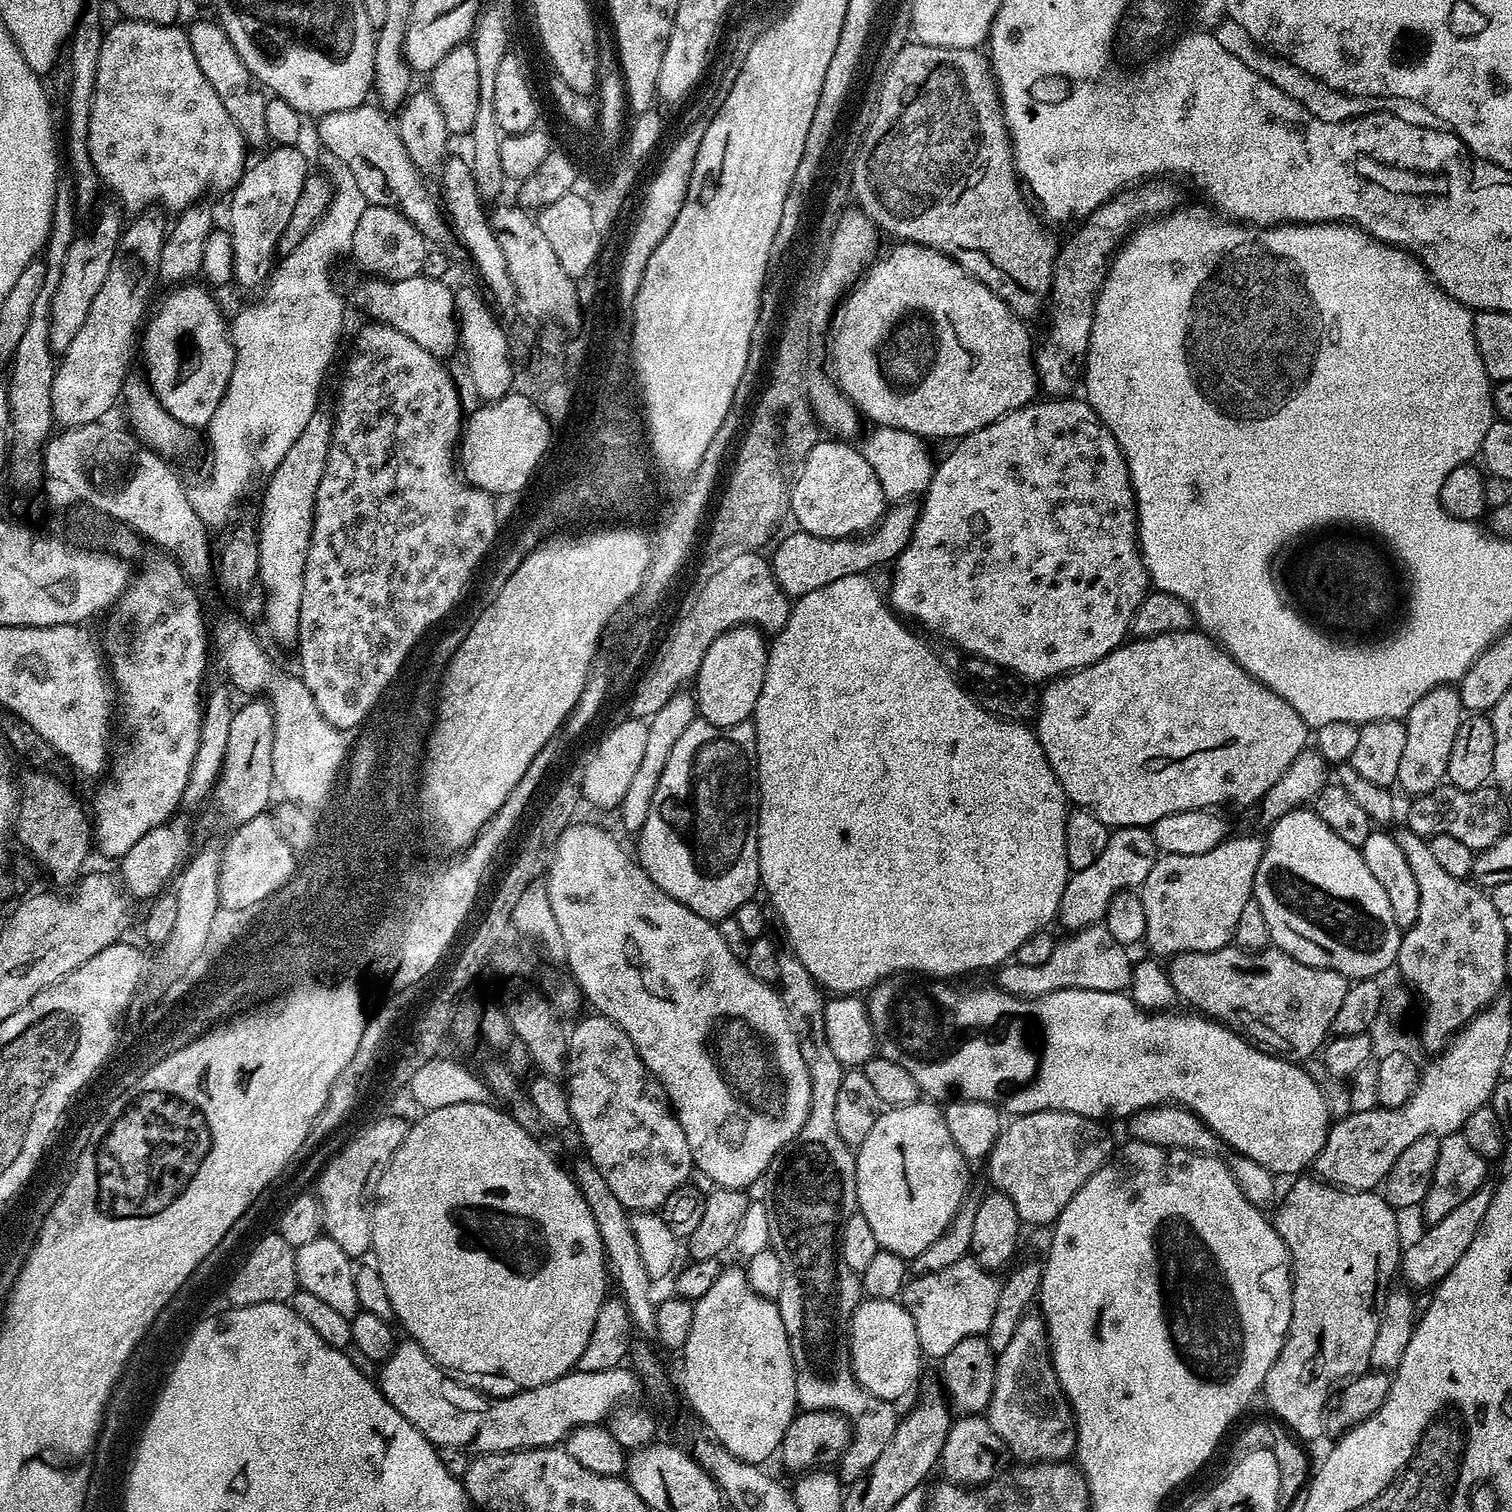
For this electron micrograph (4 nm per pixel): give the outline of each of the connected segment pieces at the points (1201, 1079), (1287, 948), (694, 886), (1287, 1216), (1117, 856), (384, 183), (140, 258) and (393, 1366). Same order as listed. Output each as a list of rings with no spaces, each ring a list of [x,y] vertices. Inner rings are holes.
[[[885,978],[879,984],[875,984],[866,996],[866,1011],[868,1021],[872,1023],[872,1030],[876,1034],[876,1051],[886,1057],[890,1062],[898,1062],[910,1078],[920,1087],[925,1097],[935,1098],[937,1101],[947,1101],[949,1098],[962,1100],[977,1100],[987,1104],[1002,1106],[1005,1113],[1012,1116],[1021,1116],[1027,1112],[1041,1112],[1042,1110],[1058,1110],[1070,1114],[1082,1114],[1091,1120],[1103,1121],[1104,1116],[1124,1116],[1131,1118],[1137,1112],[1144,1111],[1148,1107],[1159,1107],[1162,1104],[1171,1104],[1188,1109],[1203,1122],[1213,1134],[1219,1138],[1221,1145],[1228,1144],[1237,1156],[1245,1156],[1247,1160],[1258,1162],[1267,1172],[1279,1174],[1281,1177],[1291,1177],[1300,1174],[1304,1168],[1313,1163],[1316,1155],[1322,1150],[1322,1146],[1328,1137],[1330,1119],[1323,1102],[1322,1090],[1310,1078],[1299,1063],[1261,1052],[1255,1044],[1244,1039],[1238,1032],[1225,1028],[1223,1024],[1203,1015],[1193,1014],[1191,1011],[1176,1012],[1177,1010],[1145,1010],[1138,1007],[1131,995],[1124,992],[1103,992],[1102,990],[1086,990],[1085,988],[1067,988],[1066,990],[1054,990],[1045,996],[1025,998],[1012,996],[1008,992],[1001,992],[999,987],[976,988],[968,994],[955,992],[947,988],[944,982],[920,982],[915,984],[912,978]],[[1008,1080],[1017,1080],[1020,1085],[1008,1096]]]
[[[1308,806],[1278,818],[1266,834],[1252,895],[1262,906],[1272,944],[1306,966],[1329,968],[1349,978],[1376,978],[1391,969],[1402,929],[1394,922],[1386,890],[1370,874],[1363,851],[1342,842]]]
[[[697,718],[674,742],[662,778],[654,790],[646,822],[638,833],[635,855],[644,872],[670,898],[682,902],[694,914],[713,922],[735,916],[738,906],[753,899],[761,887],[758,862],[758,810],[760,791],[756,781],[756,725],[751,722],[719,728]]]
[[[1297,1175],[1288,1193],[1279,1197],[1274,1208],[1276,1233],[1283,1238],[1292,1257],[1292,1317],[1282,1350],[1274,1366],[1270,1366],[1263,1386],[1267,1411],[1276,1415],[1280,1419],[1277,1421],[1292,1436],[1304,1442],[1325,1435],[1326,1409],[1330,1404],[1328,1391],[1332,1384],[1339,1385],[1369,1371],[1370,1350],[1374,1347],[1374,1334],[1378,1334],[1382,1293],[1389,1287],[1388,1279],[1397,1275],[1402,1251],[1397,1209],[1390,1207],[1379,1191],[1353,1192],[1309,1176]]]
[[[1148,828],[1115,829],[1109,835],[1106,850],[1102,850],[1101,856],[1092,865],[1086,866],[1086,870],[1069,875],[1060,903],[1059,923],[1064,923],[1068,930],[1079,930],[1101,923],[1112,899],[1125,890],[1139,889],[1157,859],[1155,838]]]
[[[365,102],[350,110],[319,117],[318,136],[326,148],[324,150],[346,165],[369,204],[401,212],[424,235],[425,241],[440,246],[448,232],[450,236],[449,221],[437,197],[435,200],[426,188],[423,175],[410,161],[406,146],[402,145],[399,129],[393,121],[391,124],[377,105],[370,105]]]
[[[145,210],[131,217],[130,223],[120,234],[120,241],[114,254],[114,262],[110,262],[110,274],[102,281],[102,287],[90,306],[90,314],[86,314],[86,322],[82,322],[74,342],[59,357],[56,373],[53,378],[53,418],[61,429],[77,428],[87,424],[103,421],[104,416],[121,399],[124,382],[130,375],[128,363],[132,360],[132,347],[137,347],[138,333],[150,312],[148,299],[152,296],[152,287],[158,284],[160,259],[162,258],[162,242],[166,231],[165,213],[160,210]]]
[[[404,1338],[396,1345],[388,1360],[378,1368],[378,1387],[380,1393],[421,1432],[436,1445],[437,1449],[456,1446],[472,1454],[489,1452],[521,1452],[527,1448],[551,1448],[568,1439],[574,1428],[587,1424],[604,1424],[613,1412],[617,1411],[636,1392],[638,1377],[635,1372],[621,1366],[614,1370],[601,1372],[577,1372],[575,1370],[557,1375],[555,1380],[541,1382],[537,1388],[524,1388],[513,1396],[504,1396],[501,1400],[487,1400],[480,1392],[459,1384],[433,1357],[429,1356],[418,1340]]]

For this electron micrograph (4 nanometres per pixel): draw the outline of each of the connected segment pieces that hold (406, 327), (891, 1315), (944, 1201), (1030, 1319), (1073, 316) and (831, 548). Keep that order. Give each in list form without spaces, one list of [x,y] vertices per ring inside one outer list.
[[[423,275],[411,276],[410,278],[402,278],[401,280],[386,280],[383,278],[360,278],[356,285],[352,288],[352,300],[350,296],[350,304],[356,308],[364,308],[364,312],[373,321],[381,324],[392,324],[396,330],[402,330],[408,338],[414,338],[414,342],[418,342],[418,346],[422,346],[422,350],[430,350],[430,354],[439,356],[441,358],[448,358],[452,351],[457,351],[458,348],[458,331],[457,331],[457,314],[455,308],[455,291],[451,287],[447,288],[443,279],[435,280],[434,278],[426,277]]]
[[[861,1299],[846,1329],[846,1343],[850,1349],[850,1363],[856,1380],[872,1396],[900,1402],[900,1399],[920,1380],[922,1353],[914,1318],[899,1299]]]
[[[917,1102],[881,1111],[870,1134],[855,1149],[858,1211],[870,1222],[881,1249],[905,1258],[922,1254],[944,1233],[970,1192],[969,1161],[954,1146],[943,1111],[935,1106]]]
[[[1024,1316],[1022,1322],[1018,1322],[1014,1338],[1010,1338],[1006,1350],[996,1356],[993,1392],[986,1418],[1009,1453],[1020,1459],[1017,1461],[1021,1465],[1064,1462],[1075,1453],[1076,1422],[1072,1419],[1072,1407],[1068,1405],[1068,1399],[1064,1397],[1060,1381],[1052,1369],[1048,1331],[1043,1316]]]
[[[1153,178],[1141,182],[1135,186],[1129,186],[1123,192],[1117,193],[1112,199],[1107,200],[1100,208],[1095,208],[1092,215],[1087,217],[1079,225],[1080,228],[1068,241],[1059,245],[1056,254],[1056,273],[1052,275],[1052,294],[1050,297],[1050,307],[1047,309],[1048,333],[1044,336],[1044,341],[1039,341],[1034,352],[1038,380],[1049,397],[1068,398],[1072,392],[1078,388],[1078,381],[1082,376],[1082,365],[1085,363],[1088,354],[1088,339],[1092,333],[1092,319],[1096,313],[1096,299],[1100,297],[1100,289],[1104,286],[1104,280],[1108,277],[1108,265],[1118,247],[1118,245],[1133,231],[1134,226],[1149,218],[1159,217],[1169,210],[1175,209],[1176,188],[1164,178]]]
[[[900,502],[889,507],[880,517],[879,524],[859,538],[823,540],[809,532],[793,530],[770,555],[772,573],[778,586],[787,596],[795,598],[810,594],[830,582],[838,582],[838,578],[863,576],[871,573],[871,568],[891,565],[910,542],[920,507],[916,502]]]

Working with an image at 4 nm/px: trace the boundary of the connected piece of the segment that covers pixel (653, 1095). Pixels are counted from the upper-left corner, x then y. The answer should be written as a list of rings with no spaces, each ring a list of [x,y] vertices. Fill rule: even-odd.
[[[599,1014],[591,1015],[581,1015],[579,1017],[581,1020],[573,1026],[572,1033],[569,1034],[568,1040],[566,1039],[566,1047],[568,1049],[566,1087],[568,1089],[572,1124],[574,1125],[574,1129],[576,1128],[577,1134],[580,1135],[581,1142],[584,1143],[583,1155],[596,1167],[598,1174],[602,1174],[602,1178],[606,1178],[606,1186],[610,1186],[614,1198],[618,1198],[618,1202],[622,1202],[622,1206],[633,1213],[655,1213],[657,1210],[663,1208],[666,1200],[670,1198],[670,1194],[674,1194],[674,1190],[683,1188],[689,1183],[688,1175],[694,1172],[692,1155],[690,1154],[690,1142],[686,1142],[686,1134],[682,1130],[675,1112],[672,1110],[672,1102],[664,1092],[664,1087],[658,1082],[656,1075],[642,1062],[642,1058],[638,1054],[634,1042],[630,1042],[630,1038],[626,1038],[623,1030],[610,1018]]]

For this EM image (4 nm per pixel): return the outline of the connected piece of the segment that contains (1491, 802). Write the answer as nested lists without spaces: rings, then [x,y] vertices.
[[[1445,783],[1424,796],[1415,797],[1409,803],[1412,805],[1408,808],[1406,827],[1425,838],[1449,836],[1458,838],[1462,846],[1473,850],[1489,848],[1498,842],[1498,838],[1504,836],[1509,827],[1508,812],[1504,809],[1504,800],[1499,794],[1501,795],[1492,786],[1478,790],[1458,790],[1454,785]]]

